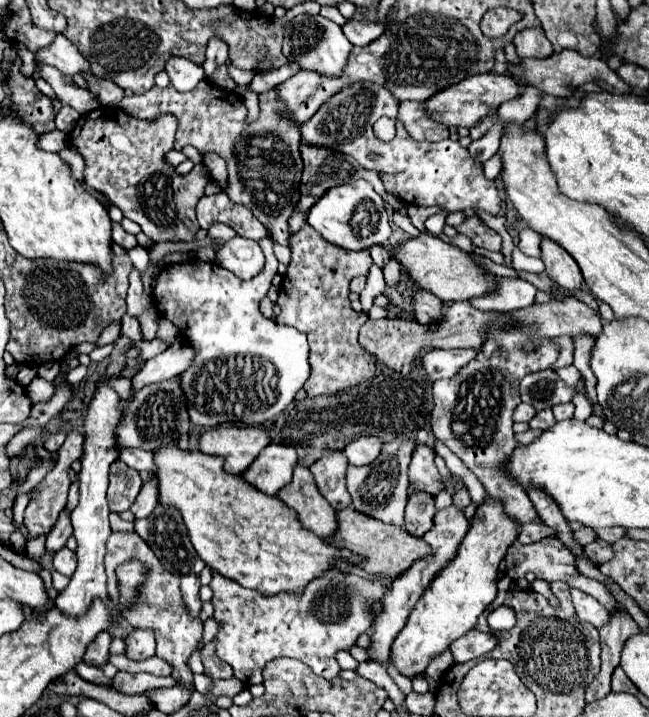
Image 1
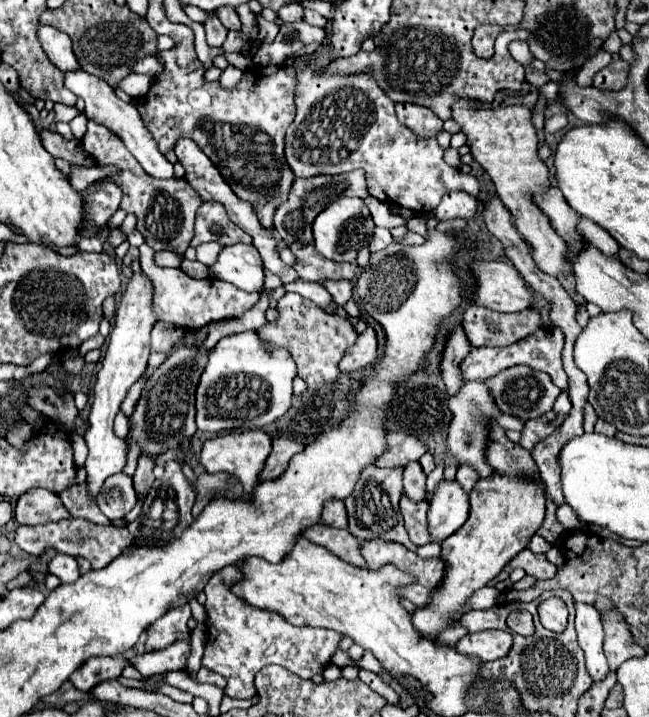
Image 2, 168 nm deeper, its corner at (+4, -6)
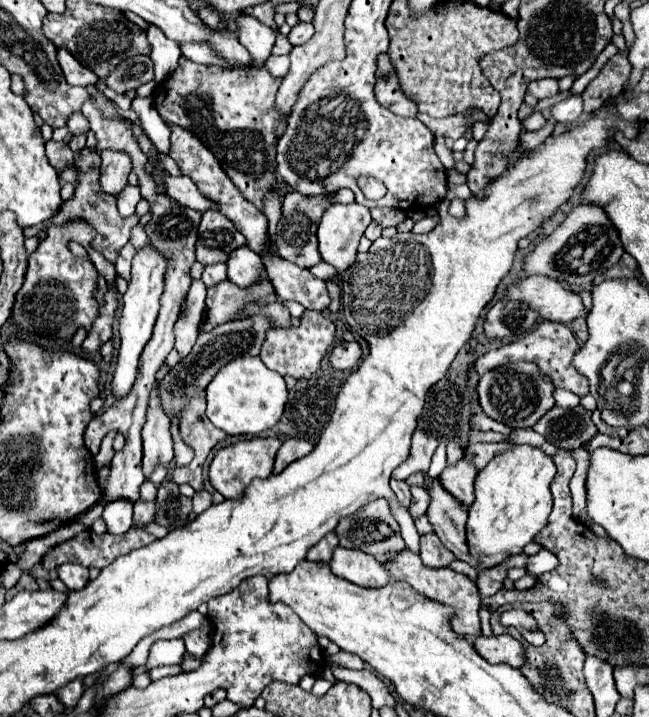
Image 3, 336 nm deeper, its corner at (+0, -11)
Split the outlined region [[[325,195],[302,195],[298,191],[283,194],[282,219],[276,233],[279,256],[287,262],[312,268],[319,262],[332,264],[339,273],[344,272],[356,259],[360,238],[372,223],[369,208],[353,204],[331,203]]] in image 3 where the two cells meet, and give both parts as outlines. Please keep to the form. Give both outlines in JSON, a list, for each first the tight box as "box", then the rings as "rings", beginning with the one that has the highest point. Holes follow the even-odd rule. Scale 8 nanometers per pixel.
[{"box":[276,191,331,269],"rings":[[[298,191],[283,194],[282,219],[280,219],[276,233],[278,253],[283,260],[296,264],[296,266],[301,266],[301,268],[309,269],[322,262],[323,258],[319,252],[317,229],[323,212],[331,204],[326,197],[325,195],[302,195]]]},{"box":[317,202,372,273],"rings":[[[353,202],[353,204],[331,203],[320,219],[317,229],[319,252],[324,262],[332,264],[339,273],[344,272],[356,259],[360,238],[364,237],[366,227],[372,223],[369,208]]]}]

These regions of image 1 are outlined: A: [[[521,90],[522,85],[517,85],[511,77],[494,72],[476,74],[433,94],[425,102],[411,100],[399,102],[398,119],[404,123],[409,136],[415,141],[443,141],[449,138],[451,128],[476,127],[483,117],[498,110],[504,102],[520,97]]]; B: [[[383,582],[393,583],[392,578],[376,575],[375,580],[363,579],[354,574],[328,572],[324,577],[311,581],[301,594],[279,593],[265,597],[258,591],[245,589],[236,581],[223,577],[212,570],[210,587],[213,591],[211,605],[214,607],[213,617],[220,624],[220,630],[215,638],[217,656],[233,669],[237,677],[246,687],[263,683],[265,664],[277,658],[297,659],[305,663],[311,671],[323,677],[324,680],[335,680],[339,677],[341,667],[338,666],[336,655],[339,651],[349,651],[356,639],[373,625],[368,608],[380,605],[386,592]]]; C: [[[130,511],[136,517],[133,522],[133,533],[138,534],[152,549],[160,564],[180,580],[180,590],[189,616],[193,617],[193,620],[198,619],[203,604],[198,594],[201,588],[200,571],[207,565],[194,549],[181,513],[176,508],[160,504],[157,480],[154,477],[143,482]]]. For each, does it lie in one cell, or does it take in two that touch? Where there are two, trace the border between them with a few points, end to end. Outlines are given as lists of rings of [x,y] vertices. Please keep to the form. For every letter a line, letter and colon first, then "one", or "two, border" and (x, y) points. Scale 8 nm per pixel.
A: two, border (425, 102), (424, 109), (427, 113), (450, 128)
B: one
C: two, border (158, 501), (148, 516), (136, 519)

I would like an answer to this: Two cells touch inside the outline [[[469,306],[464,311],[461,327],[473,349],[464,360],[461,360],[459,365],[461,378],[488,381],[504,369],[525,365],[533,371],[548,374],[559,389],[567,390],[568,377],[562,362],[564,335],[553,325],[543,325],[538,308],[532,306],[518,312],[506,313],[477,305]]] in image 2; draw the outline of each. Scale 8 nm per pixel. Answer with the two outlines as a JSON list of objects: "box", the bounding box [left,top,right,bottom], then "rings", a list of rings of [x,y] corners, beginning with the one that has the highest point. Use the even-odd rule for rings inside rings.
[{"box":[461,306,544,348],"rings":[[[469,306],[464,311],[461,327],[473,348],[509,347],[527,339],[544,326],[542,315],[534,306],[514,313]]]},{"box":[459,325,568,390],"rings":[[[553,325],[543,326],[535,334],[530,335],[527,339],[514,343],[509,347],[491,348],[477,347],[470,350],[468,356],[461,360],[459,371],[461,378],[464,380],[489,380],[495,377],[504,369],[515,367],[516,365],[525,365],[533,371],[548,374],[552,382],[561,390],[567,390],[568,377],[564,372],[562,362],[562,350],[565,338],[561,330]]]}]

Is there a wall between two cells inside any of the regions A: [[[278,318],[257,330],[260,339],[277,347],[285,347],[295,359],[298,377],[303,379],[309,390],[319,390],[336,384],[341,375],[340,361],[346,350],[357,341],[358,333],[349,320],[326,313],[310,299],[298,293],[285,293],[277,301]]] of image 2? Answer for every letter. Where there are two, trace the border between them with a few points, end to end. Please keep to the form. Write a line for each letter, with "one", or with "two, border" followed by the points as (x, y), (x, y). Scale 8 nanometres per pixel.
A: one

